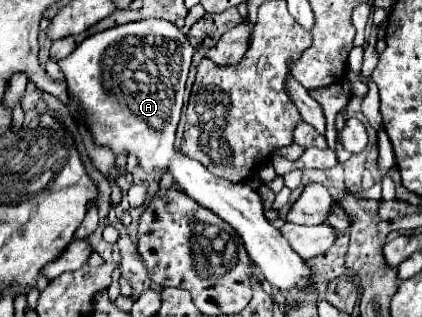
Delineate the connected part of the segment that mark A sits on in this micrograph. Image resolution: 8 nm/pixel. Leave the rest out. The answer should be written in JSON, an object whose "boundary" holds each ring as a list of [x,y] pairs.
{"boundary":[[[143,19],[143,21],[125,23],[125,25],[87,37],[69,57],[59,61],[59,67],[65,73],[69,93],[79,103],[79,109],[83,111],[83,117],[85,117],[87,131],[91,133],[91,139],[97,147],[111,149],[115,157],[135,155],[139,159],[141,169],[147,173],[161,171],[161,173],[173,175],[173,181],[175,185],[181,187],[181,191],[185,191],[191,199],[195,199],[205,209],[219,215],[225,223],[229,223],[241,235],[251,261],[273,287],[281,291],[293,291],[293,289],[309,291],[313,287],[313,269],[307,265],[305,259],[301,259],[287,245],[287,239],[281,235],[281,231],[275,229],[267,221],[259,193],[253,187],[247,187],[247,183],[233,185],[213,175],[199,161],[187,157],[181,149],[175,147],[175,129],[177,129],[181,107],[183,107],[183,91],[185,91],[185,81],[187,81],[193,51],[195,47],[191,47],[187,35],[173,23],[165,19]]]}

